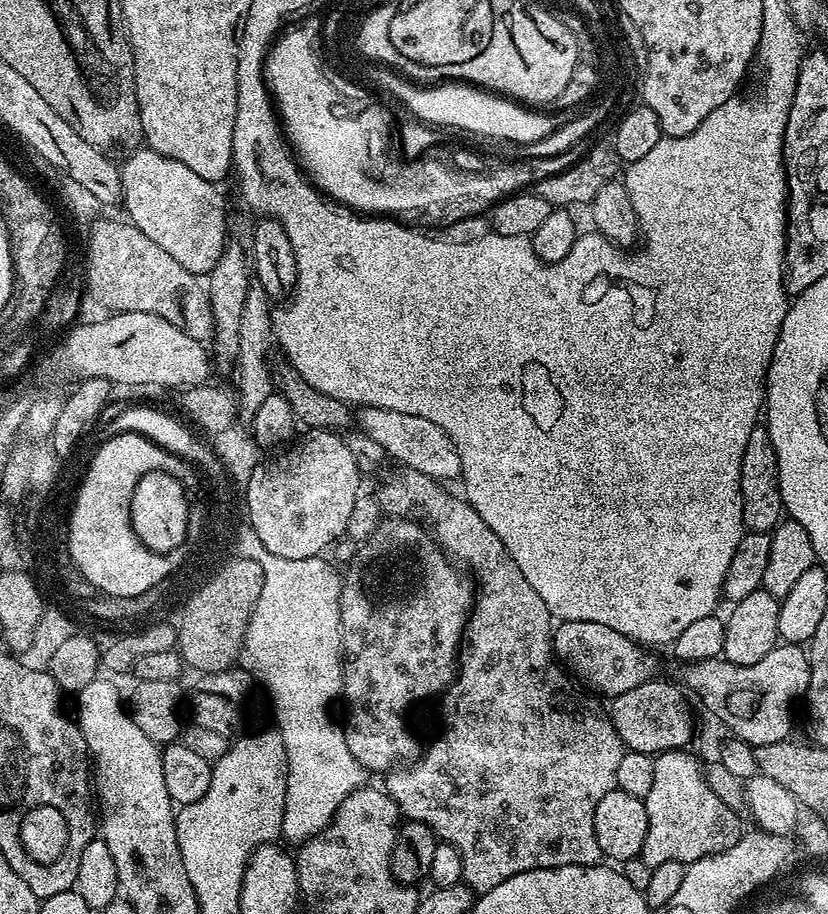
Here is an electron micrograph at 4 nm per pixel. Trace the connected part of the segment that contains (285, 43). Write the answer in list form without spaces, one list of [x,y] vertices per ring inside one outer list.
[[[307,16],[297,28],[289,27],[277,35],[264,62],[264,79],[274,97],[287,139],[311,183],[337,205],[364,214],[416,212],[463,196],[476,210],[495,205],[492,196],[484,196],[484,192],[496,192],[500,180],[460,176],[460,172],[448,172],[440,164],[418,164],[415,159],[396,164],[394,134],[386,134],[386,152],[382,154],[380,146],[384,146],[382,134],[386,132],[389,109],[383,103],[368,106],[377,99],[375,95],[366,98],[365,87],[324,68],[324,56],[320,53],[322,24],[319,19]]]

